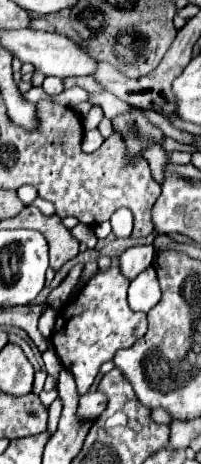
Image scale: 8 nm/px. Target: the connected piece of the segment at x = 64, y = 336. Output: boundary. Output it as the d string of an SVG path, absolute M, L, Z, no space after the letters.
M114 257L108 269L98 269L96 275L72 297L72 301L64 309L64 321L60 329L52 335L54 351L64 369L74 375L80 395L88 393L90 385L100 373L102 363L110 361L118 349L128 349L130 345L134 345L140 337L144 337L148 329L148 317L128 307L128 283L130 281L120 271L120 259Z

